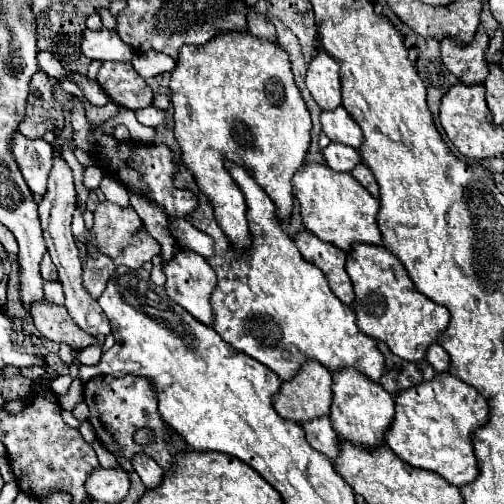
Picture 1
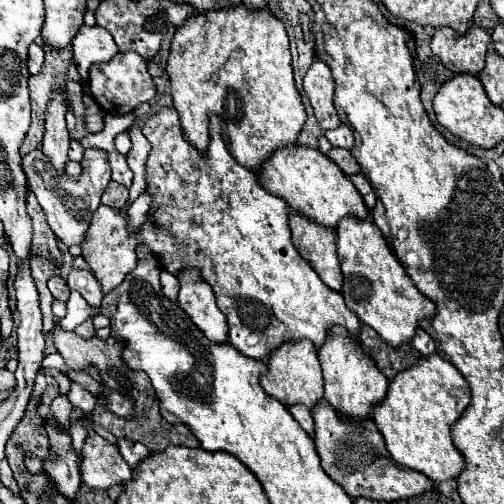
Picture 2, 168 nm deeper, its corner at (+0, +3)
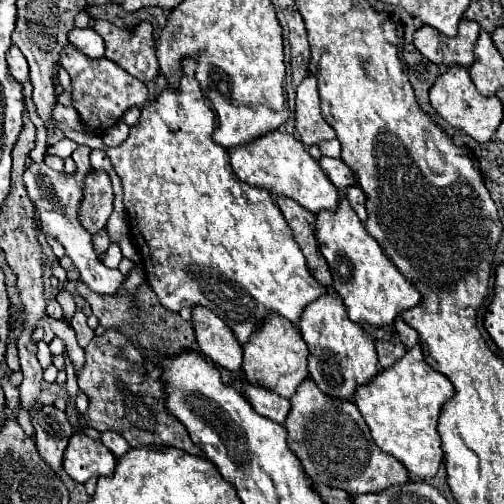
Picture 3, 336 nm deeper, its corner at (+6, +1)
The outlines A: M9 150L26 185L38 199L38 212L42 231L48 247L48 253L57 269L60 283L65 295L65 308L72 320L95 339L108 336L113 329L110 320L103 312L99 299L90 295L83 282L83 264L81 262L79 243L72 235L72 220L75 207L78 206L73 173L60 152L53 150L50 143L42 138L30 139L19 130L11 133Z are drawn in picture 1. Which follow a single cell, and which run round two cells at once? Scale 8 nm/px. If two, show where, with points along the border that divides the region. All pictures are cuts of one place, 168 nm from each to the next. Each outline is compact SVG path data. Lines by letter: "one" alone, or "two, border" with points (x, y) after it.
A: two, border (54, 150), (52, 152), (52, 167), (46, 180), (46, 190), (42, 196), (37, 198)

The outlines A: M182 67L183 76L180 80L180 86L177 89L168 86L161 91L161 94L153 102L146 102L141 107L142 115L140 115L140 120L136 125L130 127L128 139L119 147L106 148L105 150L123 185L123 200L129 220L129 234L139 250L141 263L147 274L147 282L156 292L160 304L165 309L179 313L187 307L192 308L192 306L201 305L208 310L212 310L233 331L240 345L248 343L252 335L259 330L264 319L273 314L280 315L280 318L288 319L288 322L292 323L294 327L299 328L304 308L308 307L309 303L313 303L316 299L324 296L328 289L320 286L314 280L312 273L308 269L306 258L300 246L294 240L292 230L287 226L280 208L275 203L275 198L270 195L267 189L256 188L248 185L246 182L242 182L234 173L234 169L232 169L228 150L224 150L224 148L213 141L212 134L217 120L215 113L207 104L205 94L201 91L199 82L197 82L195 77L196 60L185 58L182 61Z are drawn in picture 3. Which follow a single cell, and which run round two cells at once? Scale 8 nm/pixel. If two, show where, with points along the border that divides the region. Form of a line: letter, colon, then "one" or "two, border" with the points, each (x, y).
A: one

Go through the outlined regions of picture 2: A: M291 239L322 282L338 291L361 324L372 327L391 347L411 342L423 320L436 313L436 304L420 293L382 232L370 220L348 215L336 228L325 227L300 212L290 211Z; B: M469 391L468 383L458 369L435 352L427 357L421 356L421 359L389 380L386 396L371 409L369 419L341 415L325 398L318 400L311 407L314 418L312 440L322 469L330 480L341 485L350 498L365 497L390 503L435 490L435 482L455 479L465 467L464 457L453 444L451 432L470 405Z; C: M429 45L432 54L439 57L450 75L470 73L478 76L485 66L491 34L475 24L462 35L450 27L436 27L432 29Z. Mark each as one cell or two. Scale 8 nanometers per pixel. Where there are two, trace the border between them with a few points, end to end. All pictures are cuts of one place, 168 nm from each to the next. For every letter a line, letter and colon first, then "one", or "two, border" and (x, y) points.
A: two, border (335, 228), (335, 253), (342, 275), (339, 292)
B: two, border (371, 417), (391, 457), (403, 466), (419, 470), (433, 483)
C: one

